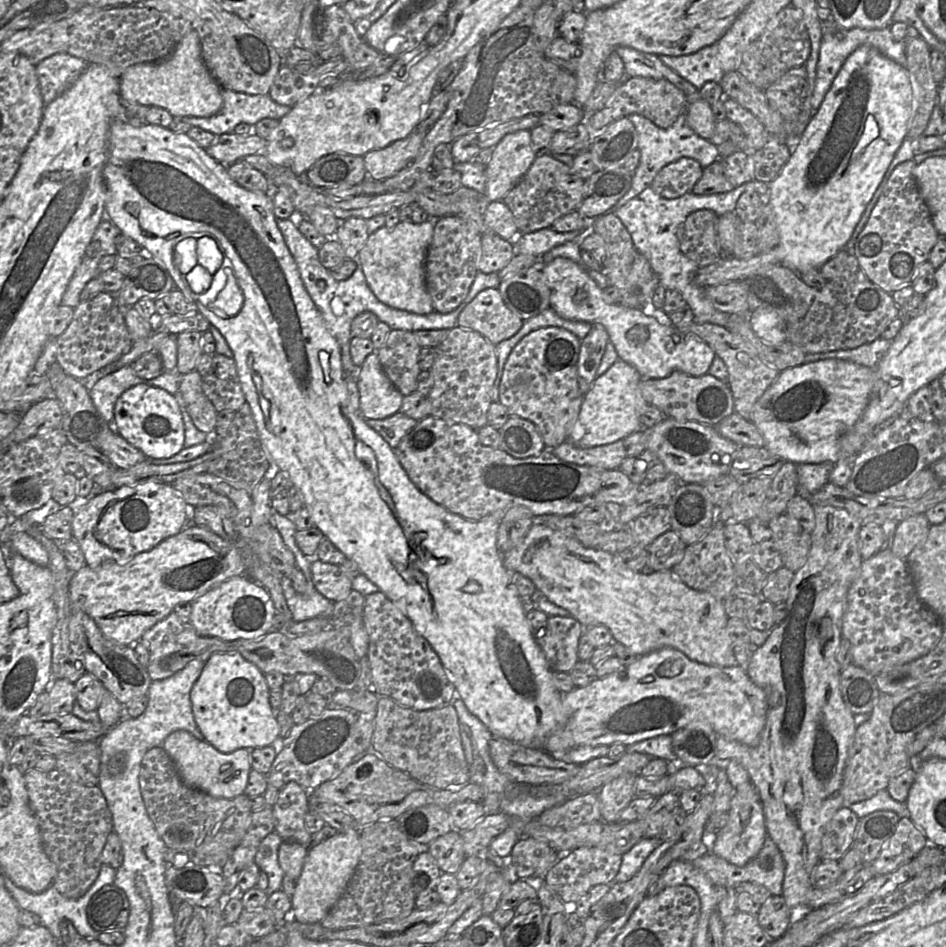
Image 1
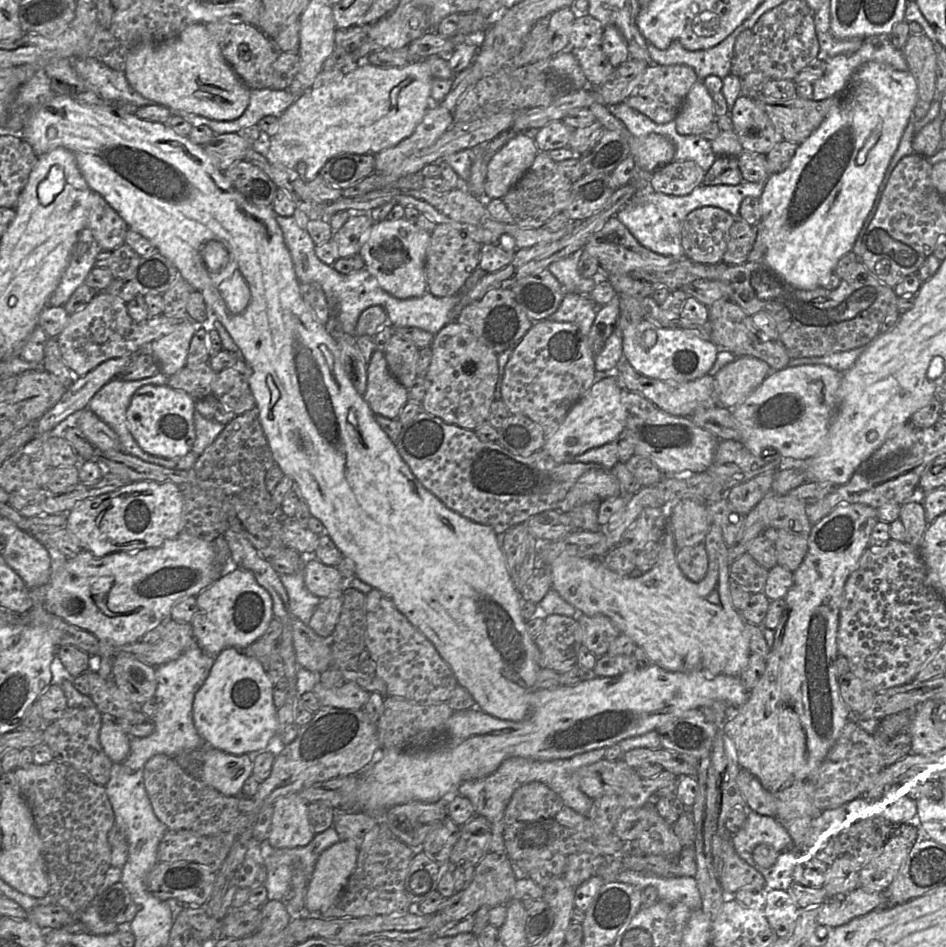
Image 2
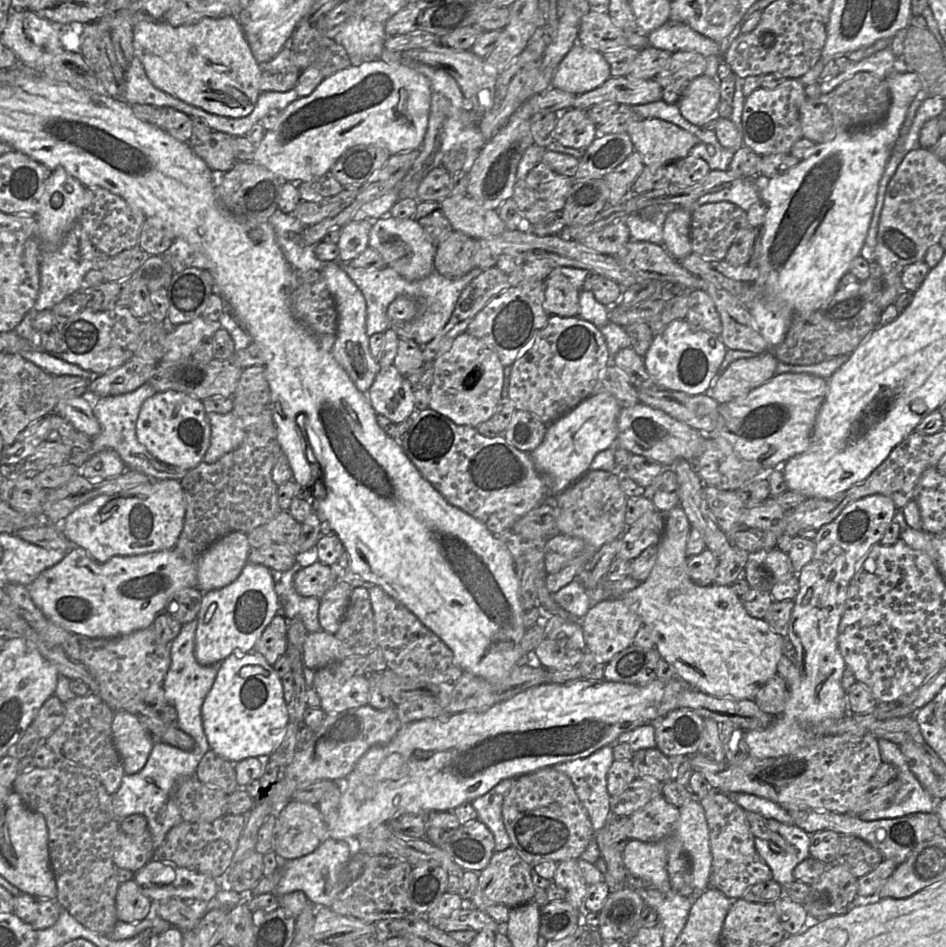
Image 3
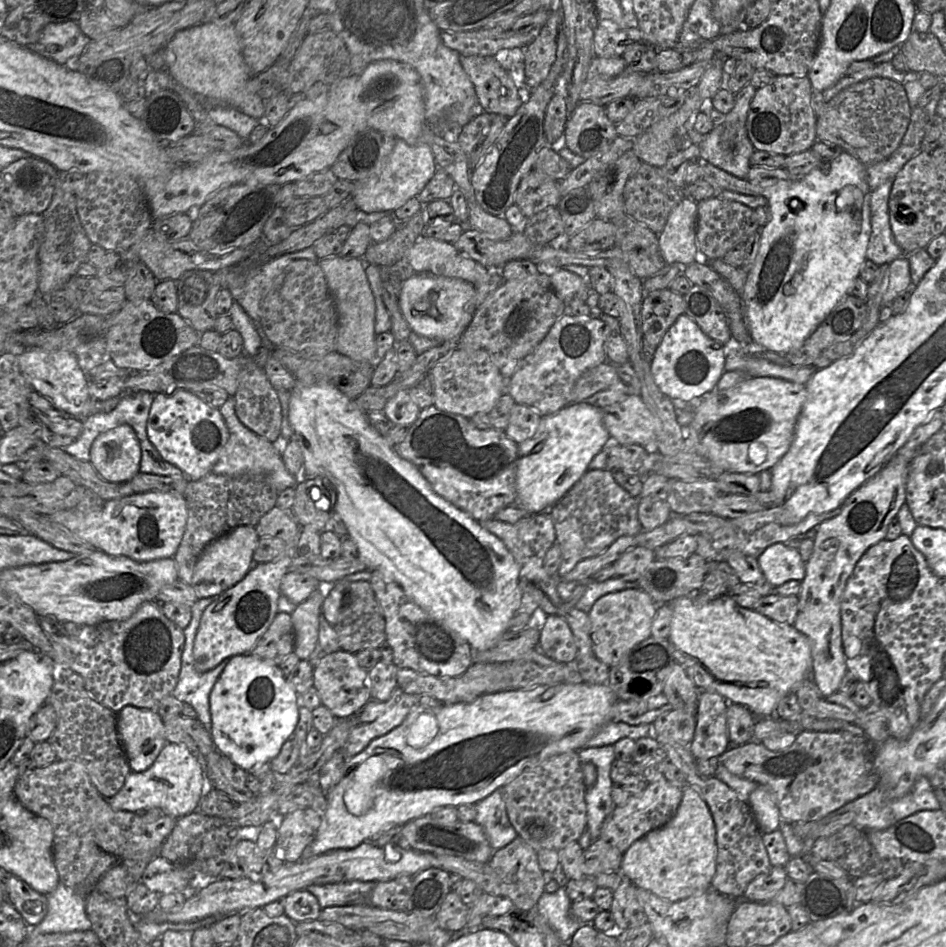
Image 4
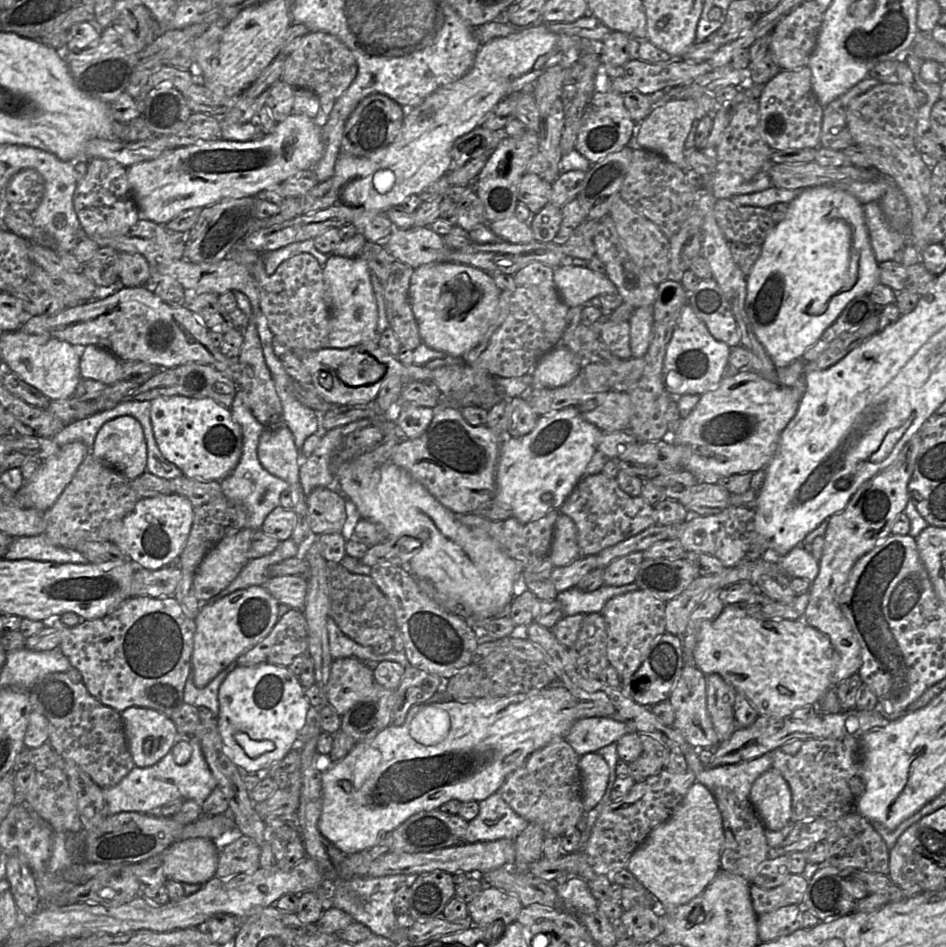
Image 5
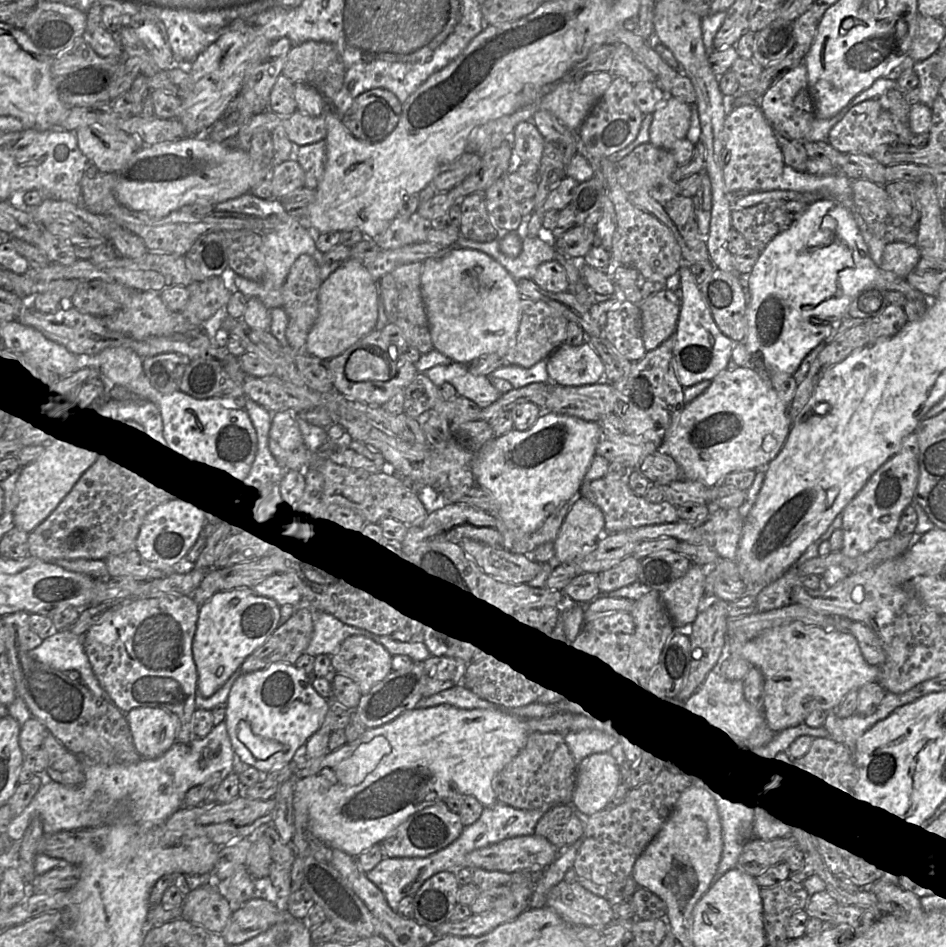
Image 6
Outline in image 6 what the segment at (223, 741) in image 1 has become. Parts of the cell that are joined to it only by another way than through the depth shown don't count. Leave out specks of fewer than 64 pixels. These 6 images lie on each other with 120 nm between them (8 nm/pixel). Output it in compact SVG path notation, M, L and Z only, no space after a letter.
M282 662L238 677L229 692L224 722L234 753L243 763L267 774L289 764L296 751L305 746L331 705L316 692L312 682L311 675Z

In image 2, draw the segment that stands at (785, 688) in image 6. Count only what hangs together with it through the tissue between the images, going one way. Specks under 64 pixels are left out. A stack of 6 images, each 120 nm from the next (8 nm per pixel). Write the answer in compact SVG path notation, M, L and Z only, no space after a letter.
M669 520L661 541L662 547L656 564L639 577L622 575L610 570L602 558L559 556L548 566L551 571L552 589L580 614L604 615L610 618L621 635L631 638L646 652L653 664L667 671L701 671L707 675L740 676L751 654L750 640L746 622L731 601L729 548L720 526L712 523L703 542L708 554L709 567L706 577L700 582L689 580L678 566L676 555L679 548Z

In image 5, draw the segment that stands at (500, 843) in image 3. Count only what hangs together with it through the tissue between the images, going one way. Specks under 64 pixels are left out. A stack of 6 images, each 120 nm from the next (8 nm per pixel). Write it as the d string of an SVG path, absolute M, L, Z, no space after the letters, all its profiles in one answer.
M498 792L478 804L478 815L468 822L465 843L514 840L530 824L518 815Z

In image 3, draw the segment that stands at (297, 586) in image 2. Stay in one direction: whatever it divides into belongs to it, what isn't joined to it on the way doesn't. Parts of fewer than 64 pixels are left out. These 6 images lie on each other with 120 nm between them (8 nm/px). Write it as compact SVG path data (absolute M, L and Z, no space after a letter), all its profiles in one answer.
M296 561L289 570L277 573L275 589L280 599L280 613L288 621L301 620L308 633L318 632L322 630L318 620L319 599L301 596L294 588L294 576L301 568L301 563Z

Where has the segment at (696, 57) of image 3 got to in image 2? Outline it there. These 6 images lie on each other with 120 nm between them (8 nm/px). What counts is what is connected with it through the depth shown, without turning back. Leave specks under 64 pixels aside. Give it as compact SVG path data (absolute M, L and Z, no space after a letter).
M651 64L637 80L624 103L649 117L657 124L674 120L692 86L698 80L692 67L682 64Z

